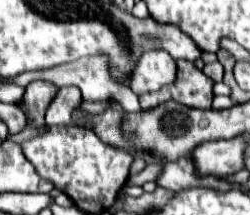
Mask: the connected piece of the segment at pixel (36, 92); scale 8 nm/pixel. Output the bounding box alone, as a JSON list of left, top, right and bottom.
[21,81,59,127]

